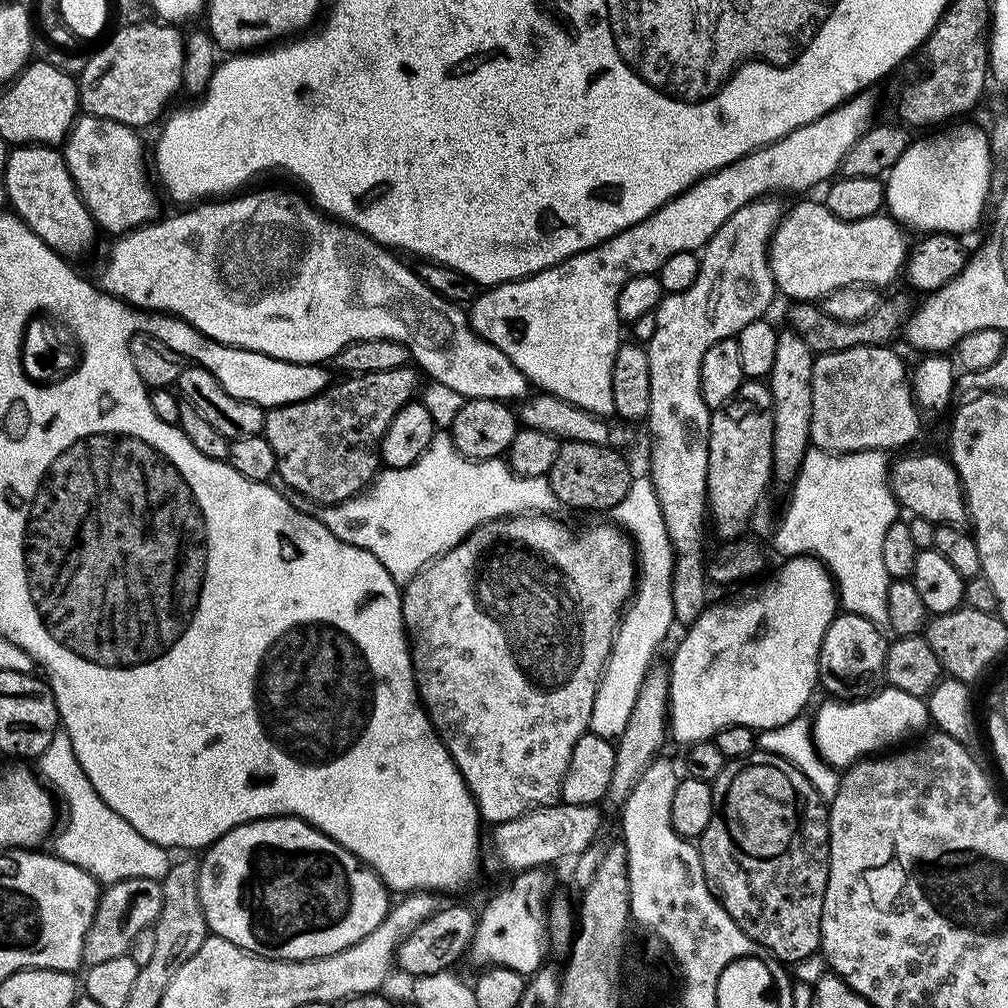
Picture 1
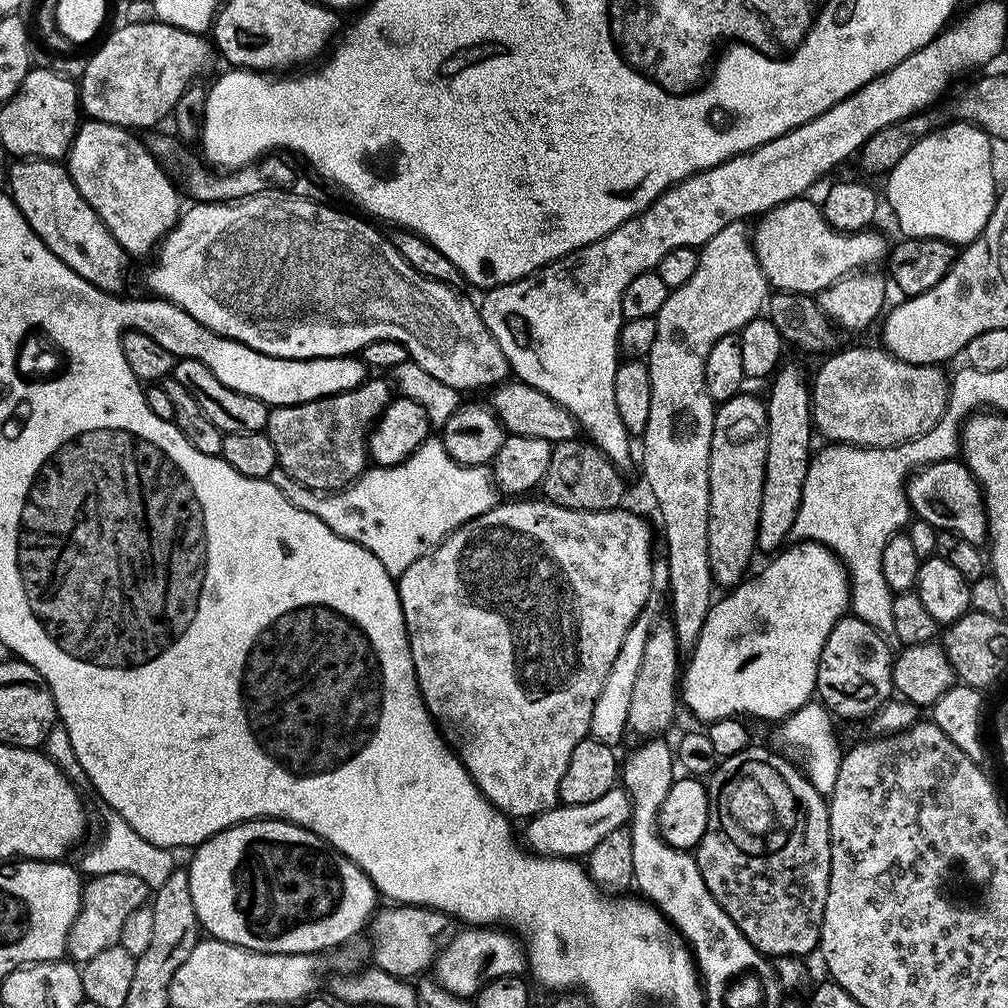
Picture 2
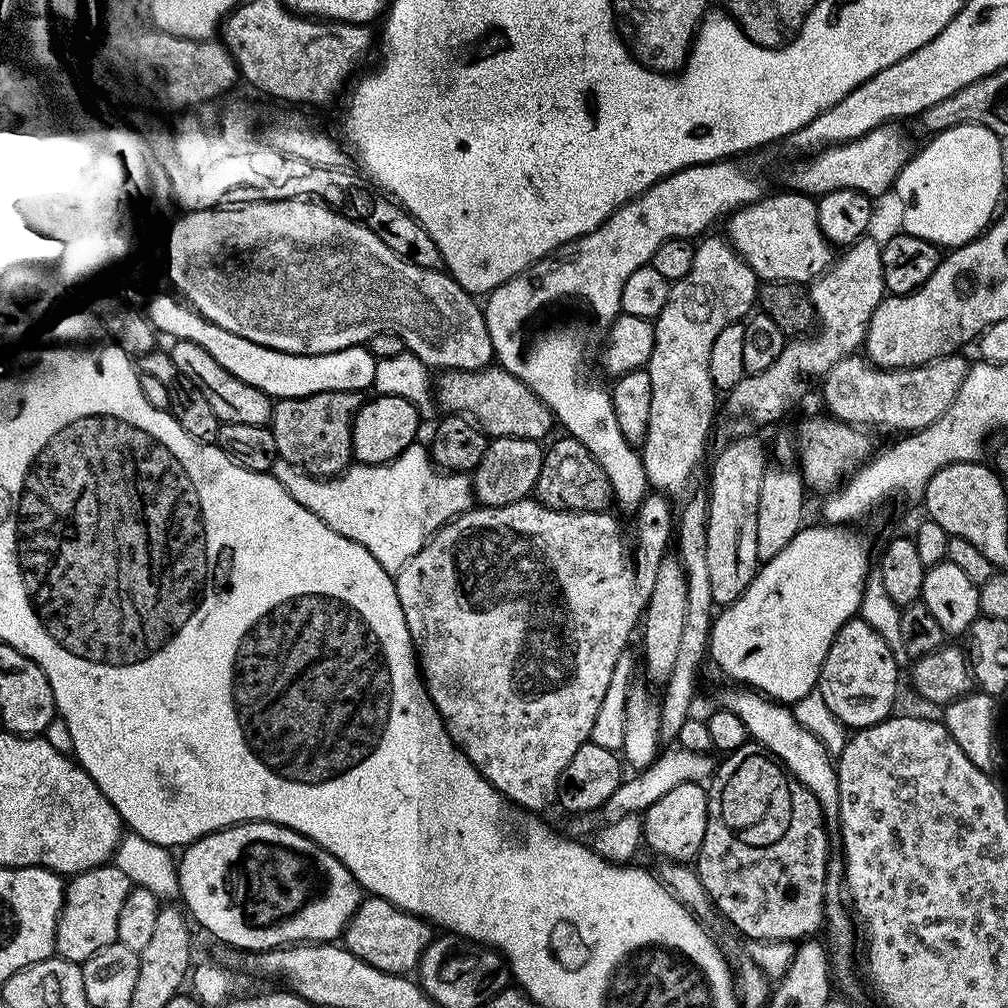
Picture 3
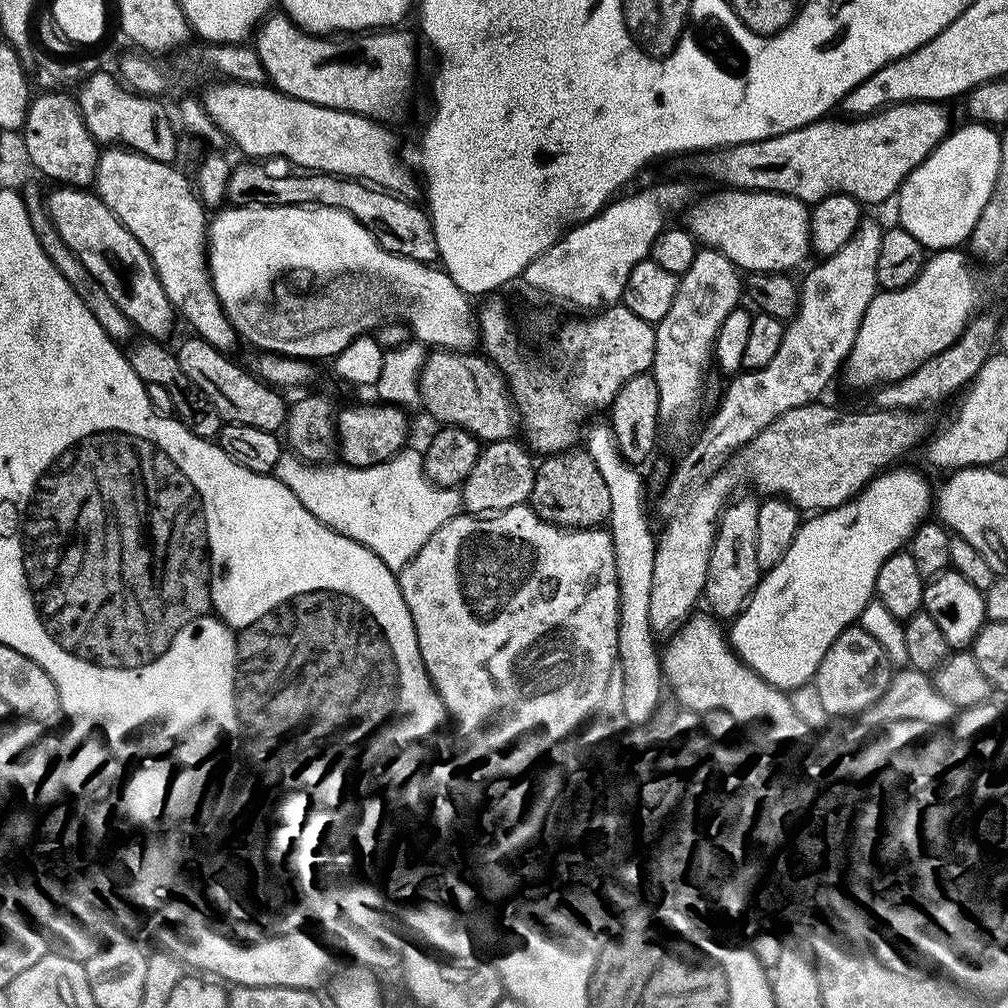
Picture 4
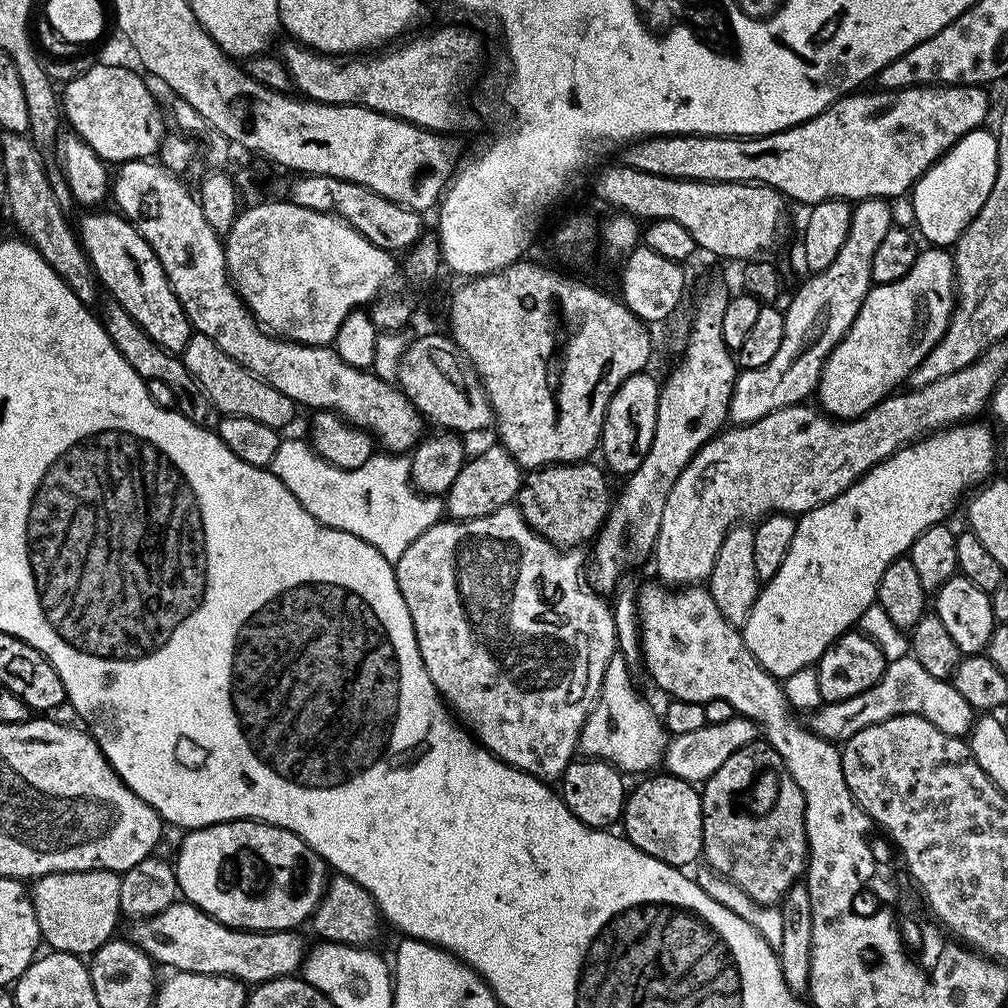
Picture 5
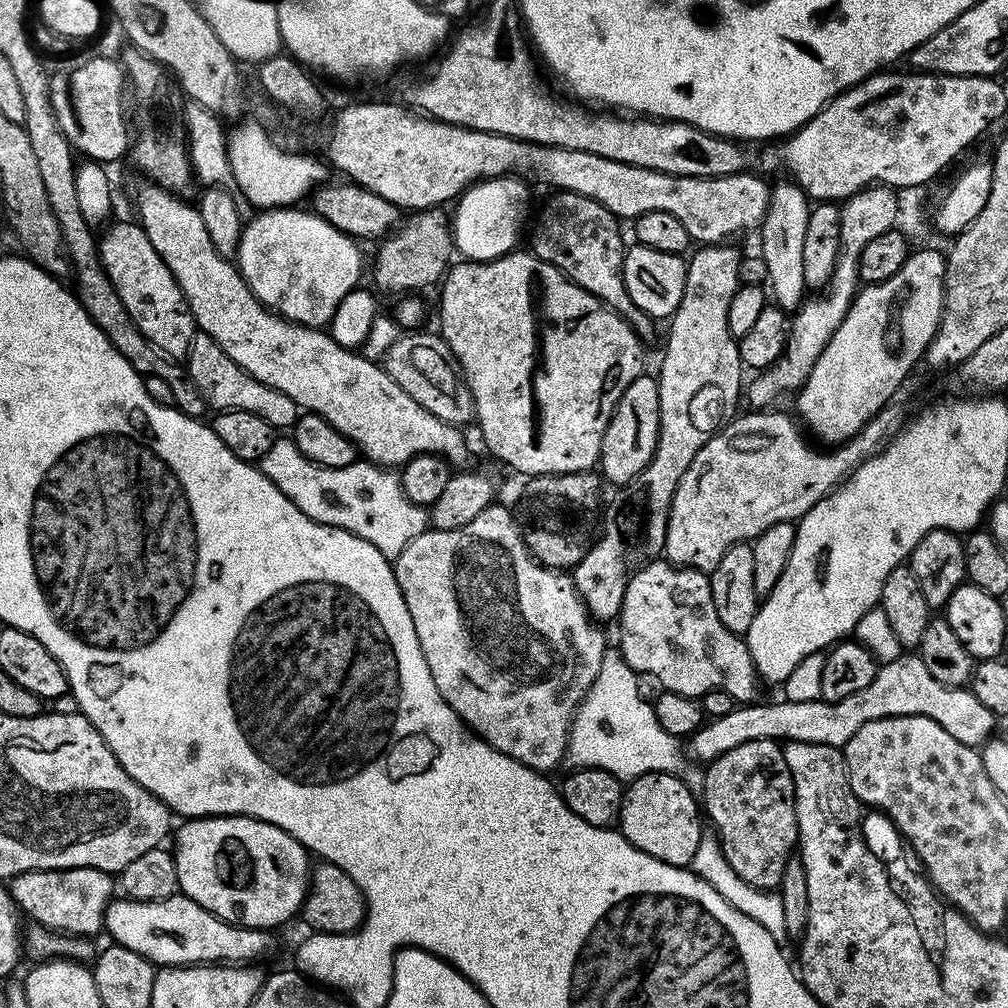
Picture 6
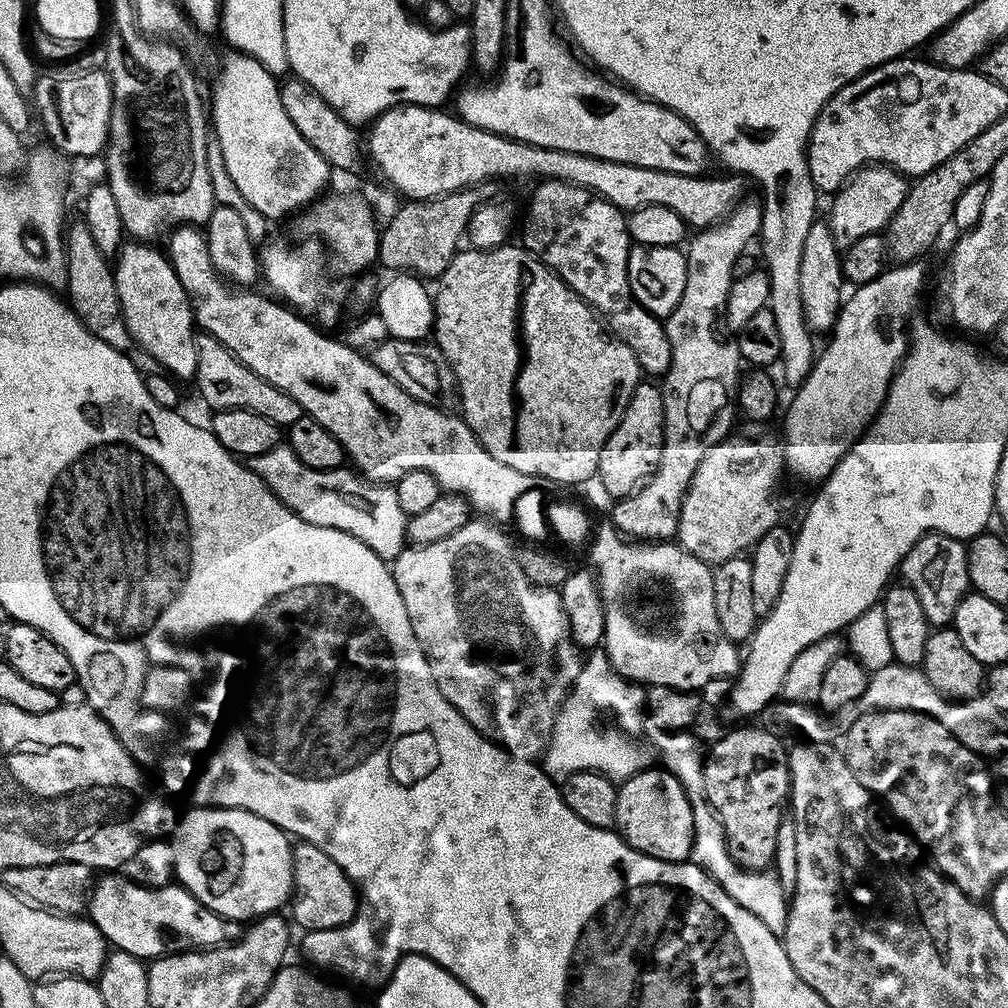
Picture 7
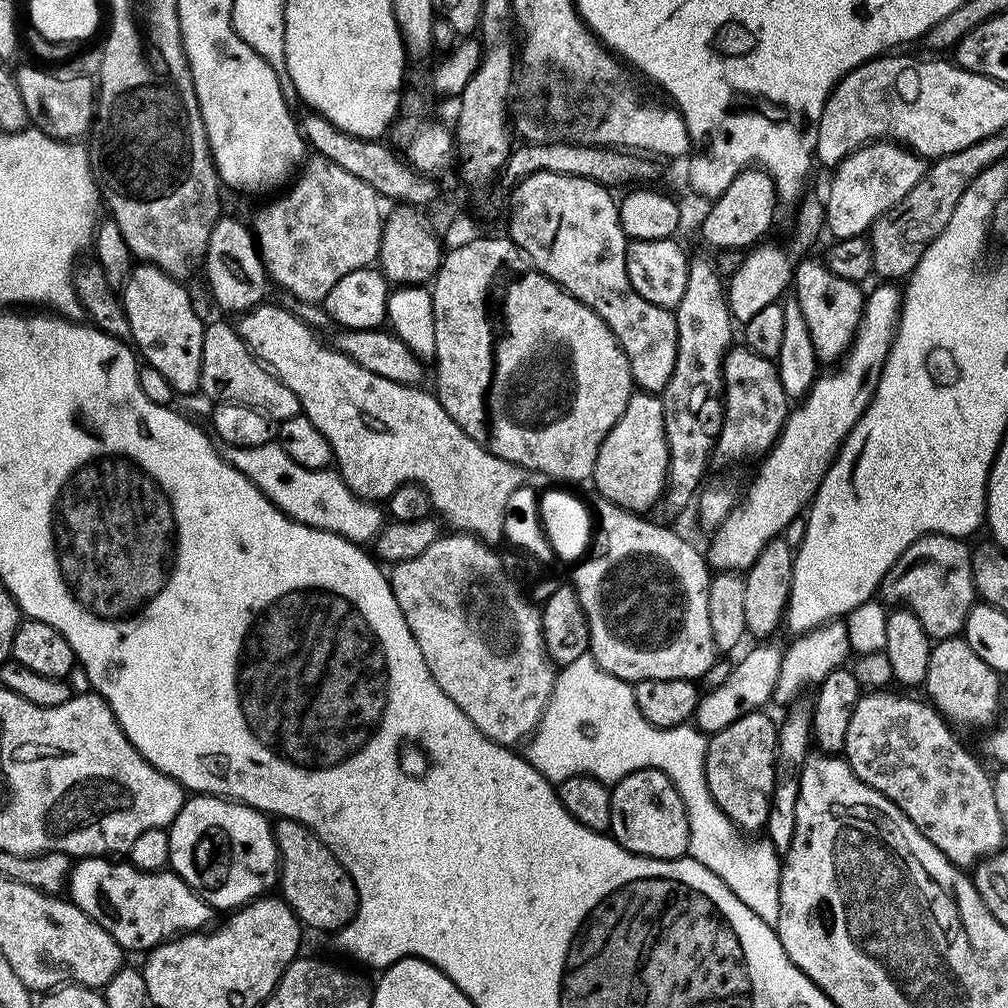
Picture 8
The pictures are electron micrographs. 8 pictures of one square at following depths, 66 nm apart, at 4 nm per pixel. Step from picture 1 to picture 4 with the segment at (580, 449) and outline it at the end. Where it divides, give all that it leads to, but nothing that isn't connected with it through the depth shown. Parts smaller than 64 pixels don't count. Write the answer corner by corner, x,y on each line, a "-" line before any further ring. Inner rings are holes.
587,450
576,451
545,455
539,461
534,488
527,498
531,508
557,528
594,528
603,525
610,514
610,490
598,466
594,466
594,458

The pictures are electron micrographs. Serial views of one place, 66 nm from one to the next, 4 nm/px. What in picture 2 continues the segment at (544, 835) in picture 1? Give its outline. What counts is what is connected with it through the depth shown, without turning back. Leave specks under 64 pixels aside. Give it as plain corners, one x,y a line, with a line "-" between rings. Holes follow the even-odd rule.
617,786
606,790
606,794
602,794
602,798
597,798
594,802
586,802
582,806
560,804
531,817
525,823
528,825
524,828
523,843
537,856
584,858
606,834
625,827
631,819
632,797
623,787

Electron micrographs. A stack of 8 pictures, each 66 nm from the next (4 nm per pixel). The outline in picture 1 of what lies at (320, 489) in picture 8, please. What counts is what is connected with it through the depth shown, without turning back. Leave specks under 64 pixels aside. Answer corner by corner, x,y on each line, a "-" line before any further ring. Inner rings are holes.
437,430
430,446
426,446
423,454
410,466
385,467
359,496
343,500
341,504
323,505
319,509
318,519
326,526
326,530
330,530
330,534
342,542
374,554
374,558
386,566
390,578
403,586
431,561
462,543
478,526
505,516
552,514
555,508
558,508
558,501
545,477
519,476
500,458
468,460
452,445
452,437
447,431

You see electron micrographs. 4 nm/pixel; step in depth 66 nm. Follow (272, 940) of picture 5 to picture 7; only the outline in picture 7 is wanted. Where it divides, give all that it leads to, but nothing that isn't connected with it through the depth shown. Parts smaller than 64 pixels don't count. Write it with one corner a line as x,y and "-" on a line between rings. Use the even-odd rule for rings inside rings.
123,874
101,876
104,877
101,880
99,877
92,885
86,912
113,949
129,952
139,960
151,962
157,956
219,948
225,942
235,942
240,938
242,928
237,921
226,920
217,912
211,912
179,883
147,888

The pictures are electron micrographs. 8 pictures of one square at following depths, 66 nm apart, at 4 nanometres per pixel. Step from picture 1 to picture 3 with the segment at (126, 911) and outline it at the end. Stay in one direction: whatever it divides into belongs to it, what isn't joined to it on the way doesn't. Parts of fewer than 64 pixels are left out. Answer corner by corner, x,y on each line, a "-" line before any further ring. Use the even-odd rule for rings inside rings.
101,866
73,875
67,881
64,906
60,910
60,919
56,921
59,959
82,965
98,950
117,943
118,914
122,914
122,906
133,887
132,880
115,866

